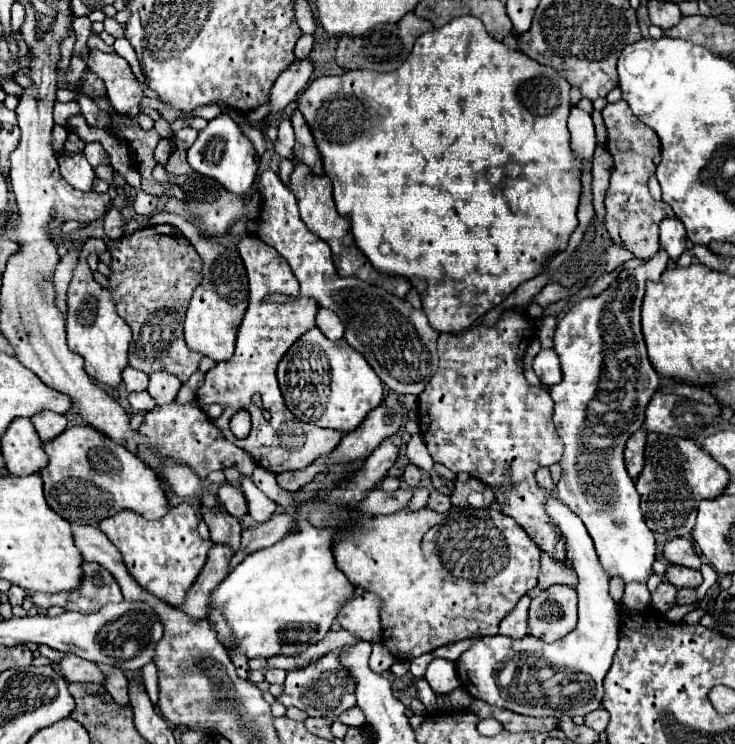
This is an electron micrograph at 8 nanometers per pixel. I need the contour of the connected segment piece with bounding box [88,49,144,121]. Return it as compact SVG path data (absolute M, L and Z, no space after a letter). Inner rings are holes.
M92 49L90 57L88 57L88 69L94 71L104 81L108 101L114 107L114 111L136 121L138 111L140 111L138 103L144 93L134 77L128 61L122 57Z

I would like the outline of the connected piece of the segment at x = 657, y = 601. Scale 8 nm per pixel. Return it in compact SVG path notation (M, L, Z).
M662 581L662 583L658 585L658 591L652 595L652 605L654 605L660 613L664 613L664 611L668 611L668 609L674 605L674 597L676 597L676 587L670 585L668 581Z

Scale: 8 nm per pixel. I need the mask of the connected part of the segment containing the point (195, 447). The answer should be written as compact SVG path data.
M168 403L168 405L154 407L152 411L146 413L146 419L138 431L146 433L146 437L150 437L150 441L154 441L154 445L162 449L162 453L170 453L170 457L178 457L178 461L186 461L202 479L210 471L224 469L228 465L238 465L242 475L252 473L252 469L256 467L252 457L244 449L226 441L220 429L192 403L186 405Z

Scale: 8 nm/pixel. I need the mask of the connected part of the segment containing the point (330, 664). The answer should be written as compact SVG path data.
M330 651L328 655L310 663L304 669L288 671L284 681L284 693L278 697L278 701L286 707L298 707L310 717L326 717L330 721L336 721L340 713L356 705L354 679L350 677L350 673L346 673L346 669L342 669L338 661L338 651Z

